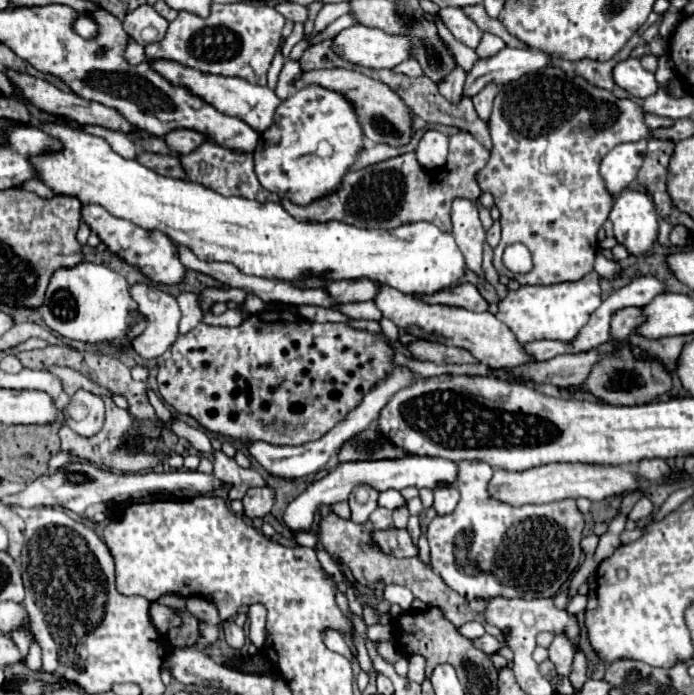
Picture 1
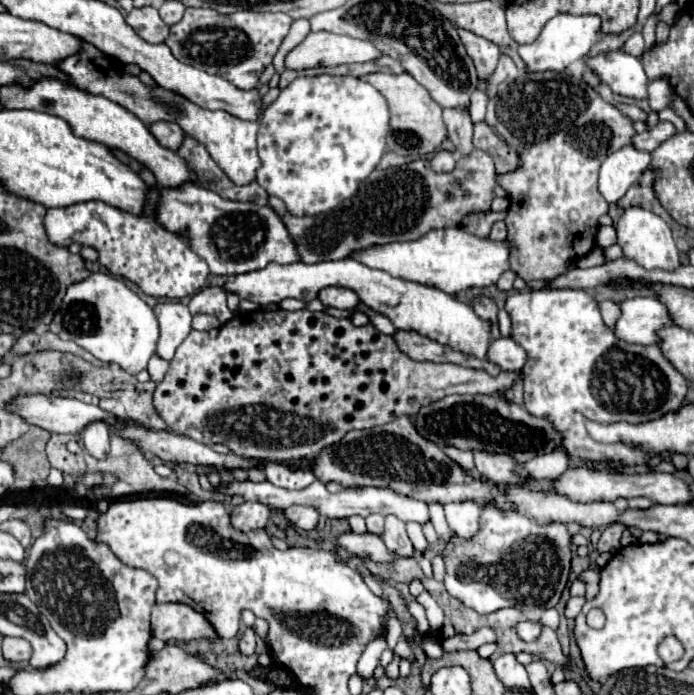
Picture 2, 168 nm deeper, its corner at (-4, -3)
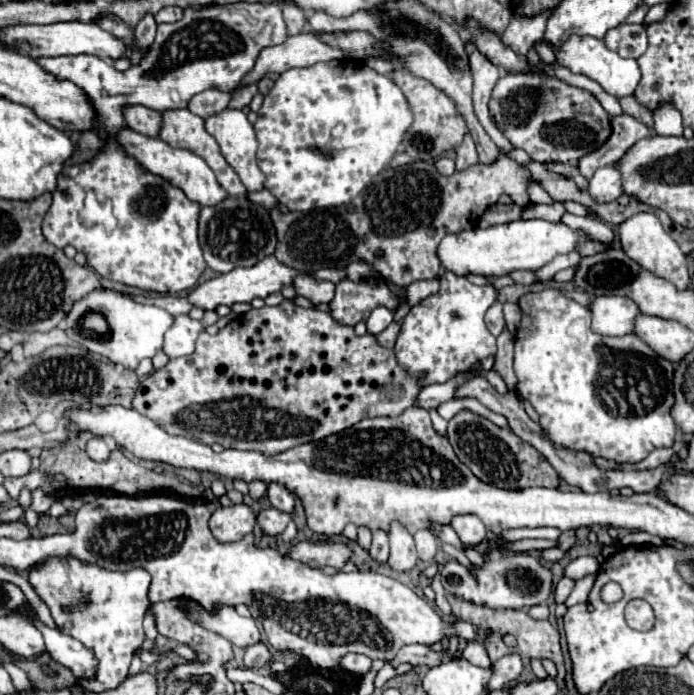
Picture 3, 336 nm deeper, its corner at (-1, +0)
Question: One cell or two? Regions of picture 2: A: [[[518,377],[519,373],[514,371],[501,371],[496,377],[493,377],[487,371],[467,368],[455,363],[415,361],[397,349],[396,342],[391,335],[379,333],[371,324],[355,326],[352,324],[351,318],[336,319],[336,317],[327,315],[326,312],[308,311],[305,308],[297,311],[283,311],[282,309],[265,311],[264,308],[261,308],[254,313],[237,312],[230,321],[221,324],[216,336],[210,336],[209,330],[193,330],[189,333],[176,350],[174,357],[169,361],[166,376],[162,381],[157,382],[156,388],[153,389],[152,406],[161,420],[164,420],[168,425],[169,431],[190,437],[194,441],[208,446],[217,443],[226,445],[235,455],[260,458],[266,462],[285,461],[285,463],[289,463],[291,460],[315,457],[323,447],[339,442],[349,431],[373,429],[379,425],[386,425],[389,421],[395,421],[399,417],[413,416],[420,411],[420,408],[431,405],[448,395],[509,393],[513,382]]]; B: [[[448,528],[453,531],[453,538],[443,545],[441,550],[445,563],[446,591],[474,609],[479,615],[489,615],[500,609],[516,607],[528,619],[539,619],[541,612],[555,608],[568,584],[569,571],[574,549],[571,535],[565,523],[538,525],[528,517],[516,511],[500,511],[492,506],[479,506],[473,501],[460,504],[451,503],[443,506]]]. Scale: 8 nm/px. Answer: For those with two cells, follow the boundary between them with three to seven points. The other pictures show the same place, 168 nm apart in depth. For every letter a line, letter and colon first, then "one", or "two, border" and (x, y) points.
A: one
B: two, border (481, 506), (479, 523), (475, 534), (466, 539), (454, 535)

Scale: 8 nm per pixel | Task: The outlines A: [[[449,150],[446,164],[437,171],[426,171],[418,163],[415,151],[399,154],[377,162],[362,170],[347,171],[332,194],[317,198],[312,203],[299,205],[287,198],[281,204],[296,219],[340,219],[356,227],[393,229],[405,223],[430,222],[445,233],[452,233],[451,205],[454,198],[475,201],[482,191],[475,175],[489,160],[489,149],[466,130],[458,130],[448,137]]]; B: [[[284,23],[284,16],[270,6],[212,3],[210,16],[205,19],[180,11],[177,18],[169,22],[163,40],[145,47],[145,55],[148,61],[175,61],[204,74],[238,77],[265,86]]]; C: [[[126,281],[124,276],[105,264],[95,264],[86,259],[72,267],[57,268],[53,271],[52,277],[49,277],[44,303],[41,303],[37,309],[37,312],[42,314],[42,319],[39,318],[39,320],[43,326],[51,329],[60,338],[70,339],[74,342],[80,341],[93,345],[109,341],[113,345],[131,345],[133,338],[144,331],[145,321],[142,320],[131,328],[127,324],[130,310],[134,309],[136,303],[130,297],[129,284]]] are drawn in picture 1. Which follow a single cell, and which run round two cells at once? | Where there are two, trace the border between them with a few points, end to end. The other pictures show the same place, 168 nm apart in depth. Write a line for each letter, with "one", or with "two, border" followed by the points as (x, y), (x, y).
A: one
B: one
C: one

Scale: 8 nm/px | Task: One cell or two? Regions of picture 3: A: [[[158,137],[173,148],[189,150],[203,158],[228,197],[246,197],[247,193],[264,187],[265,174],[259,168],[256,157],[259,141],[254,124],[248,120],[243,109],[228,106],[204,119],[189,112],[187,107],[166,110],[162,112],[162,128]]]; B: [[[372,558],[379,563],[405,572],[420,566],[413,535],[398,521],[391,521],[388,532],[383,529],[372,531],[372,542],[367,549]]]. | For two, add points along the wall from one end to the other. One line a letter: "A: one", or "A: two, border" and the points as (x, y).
A: two, border (204, 119), (204, 129), (216, 142), (222, 157), (248, 192)
B: two, border (387, 533), (389, 553), (385, 564)

